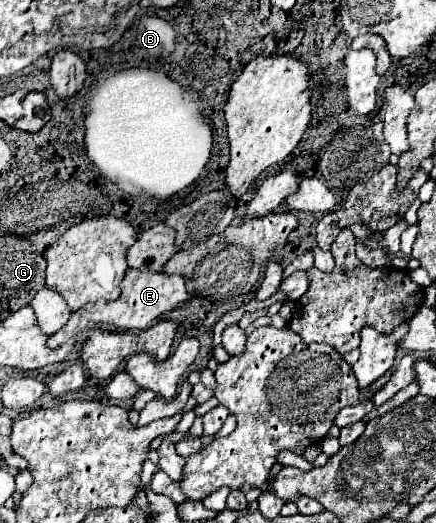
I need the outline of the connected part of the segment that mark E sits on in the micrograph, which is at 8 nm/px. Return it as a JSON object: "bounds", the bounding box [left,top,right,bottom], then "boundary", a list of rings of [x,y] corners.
{"bounds":[48,270,192,348],"boundary":[[[128,270],[126,276],[124,276],[124,280],[120,282],[120,288],[122,288],[122,296],[118,300],[112,300],[112,302],[106,302],[106,300],[102,300],[102,302],[90,302],[90,304],[78,308],[70,316],[68,324],[62,330],[58,330],[56,334],[50,336],[48,346],[50,348],[62,346],[62,342],[78,336],[86,328],[92,328],[92,326],[98,326],[98,324],[102,324],[102,328],[106,326],[106,330],[112,330],[112,332],[150,328],[164,314],[182,308],[192,298],[188,294],[188,290],[186,290],[186,280],[182,276],[178,276],[178,274],[168,276],[168,274],[162,274],[162,272]]]}

